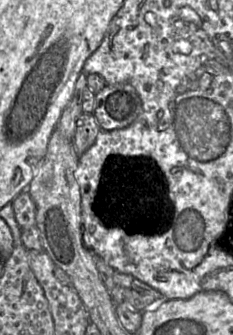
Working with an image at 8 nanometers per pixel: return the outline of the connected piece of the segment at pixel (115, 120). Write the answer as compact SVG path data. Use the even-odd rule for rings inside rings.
M129 84L106 85L95 94L93 115L101 130L125 128L131 125L141 112L141 99Z

